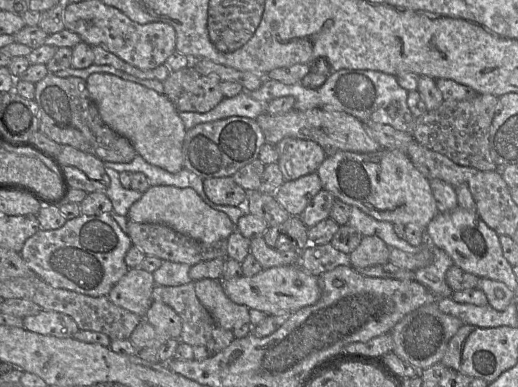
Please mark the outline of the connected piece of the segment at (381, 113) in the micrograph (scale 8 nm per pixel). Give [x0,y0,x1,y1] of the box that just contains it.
[249,69,416,134]

